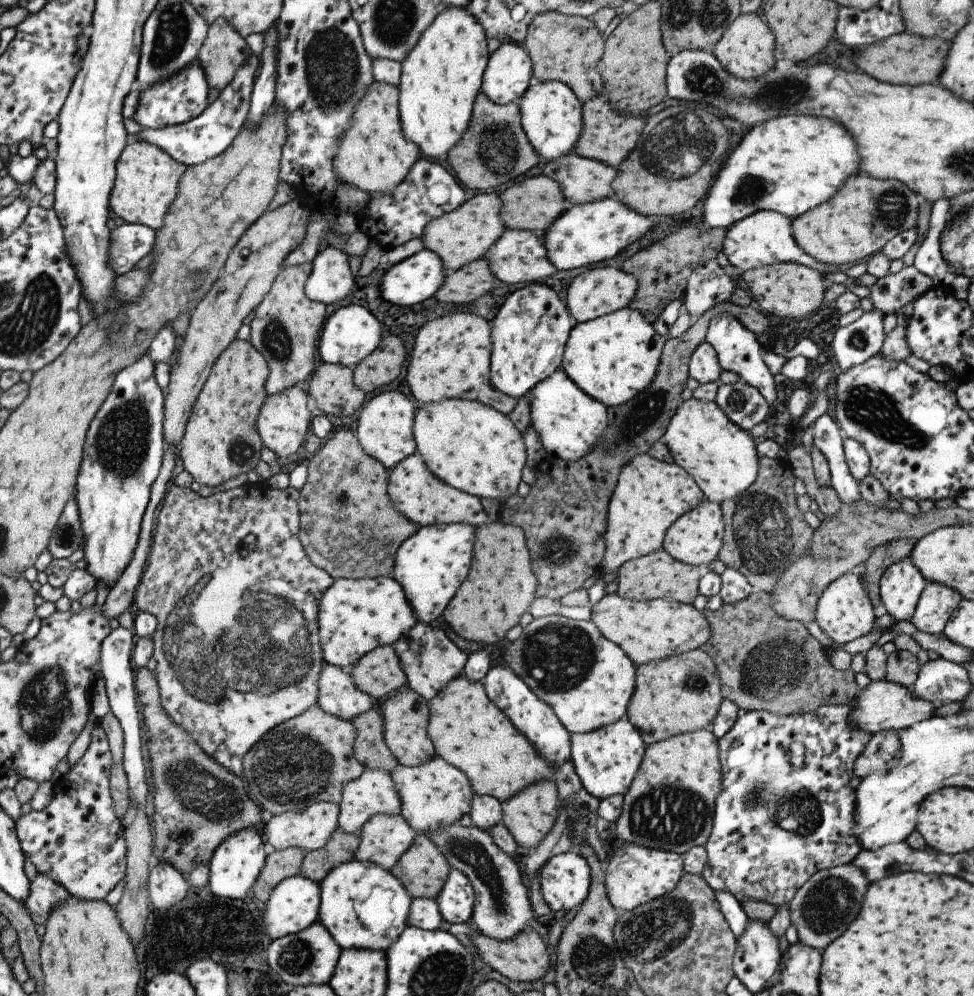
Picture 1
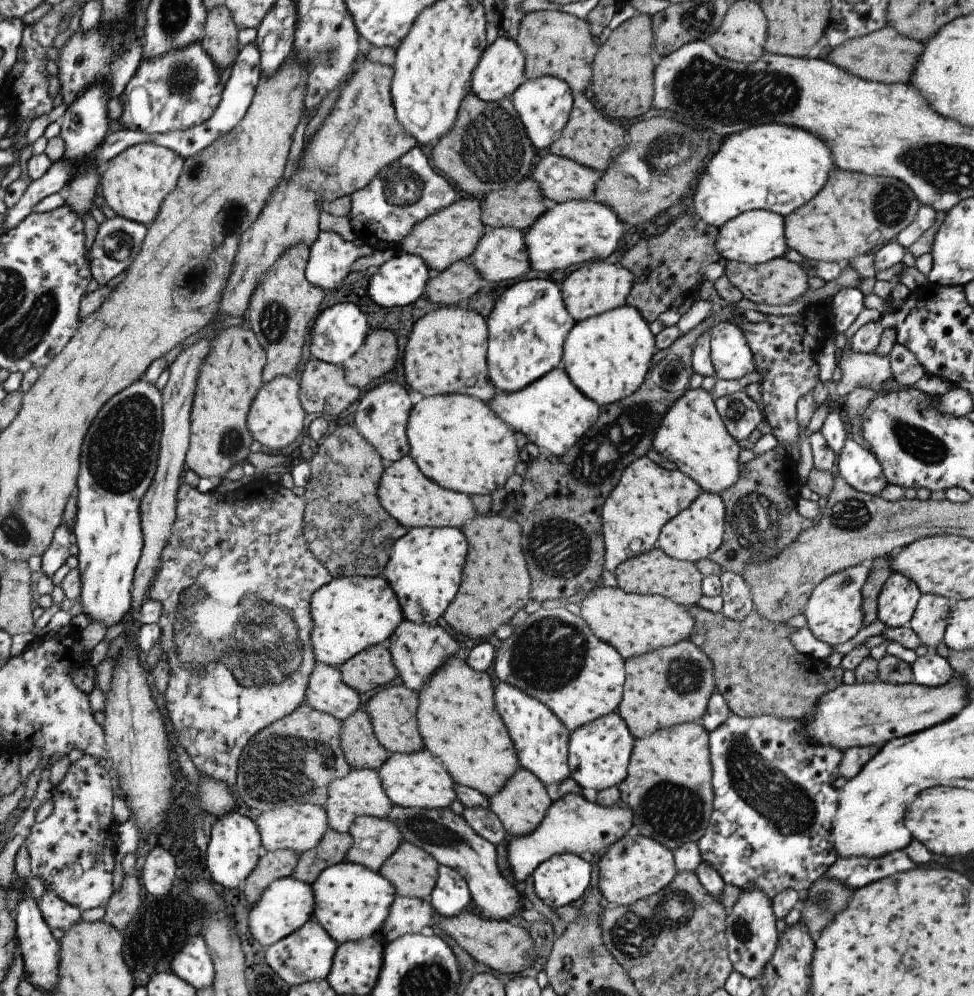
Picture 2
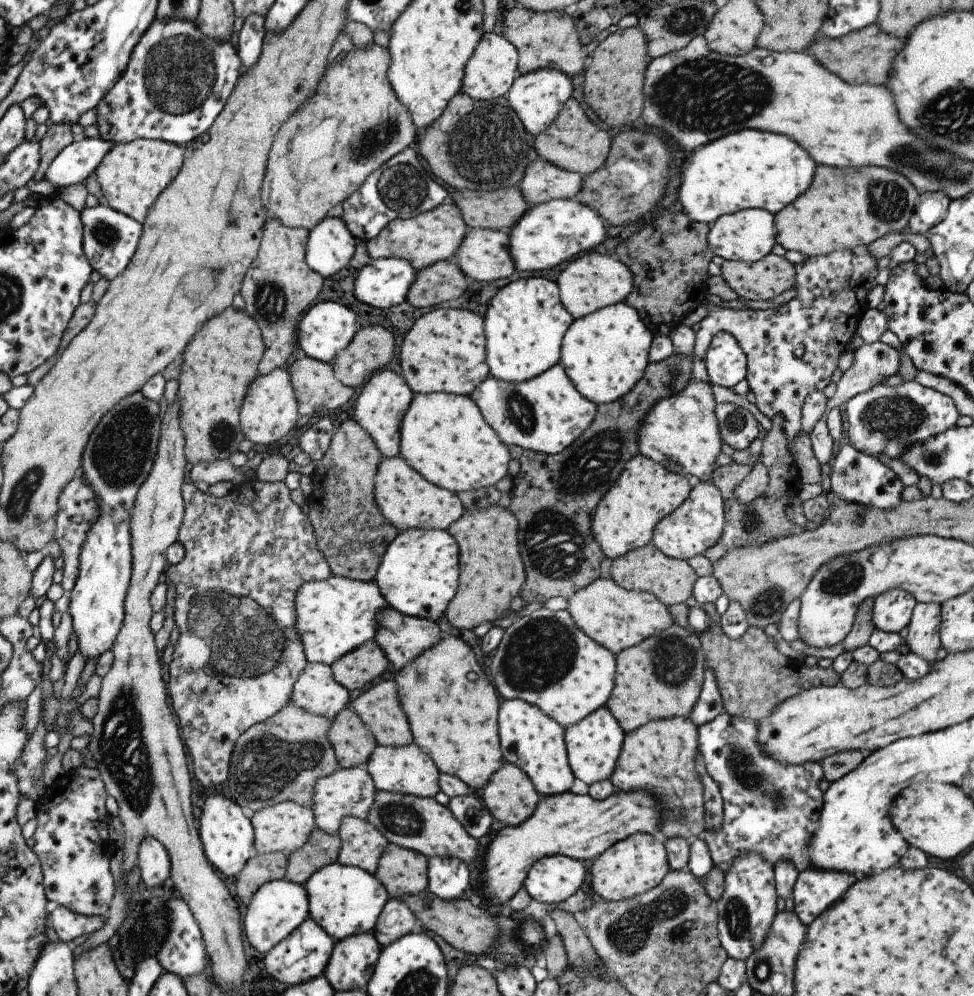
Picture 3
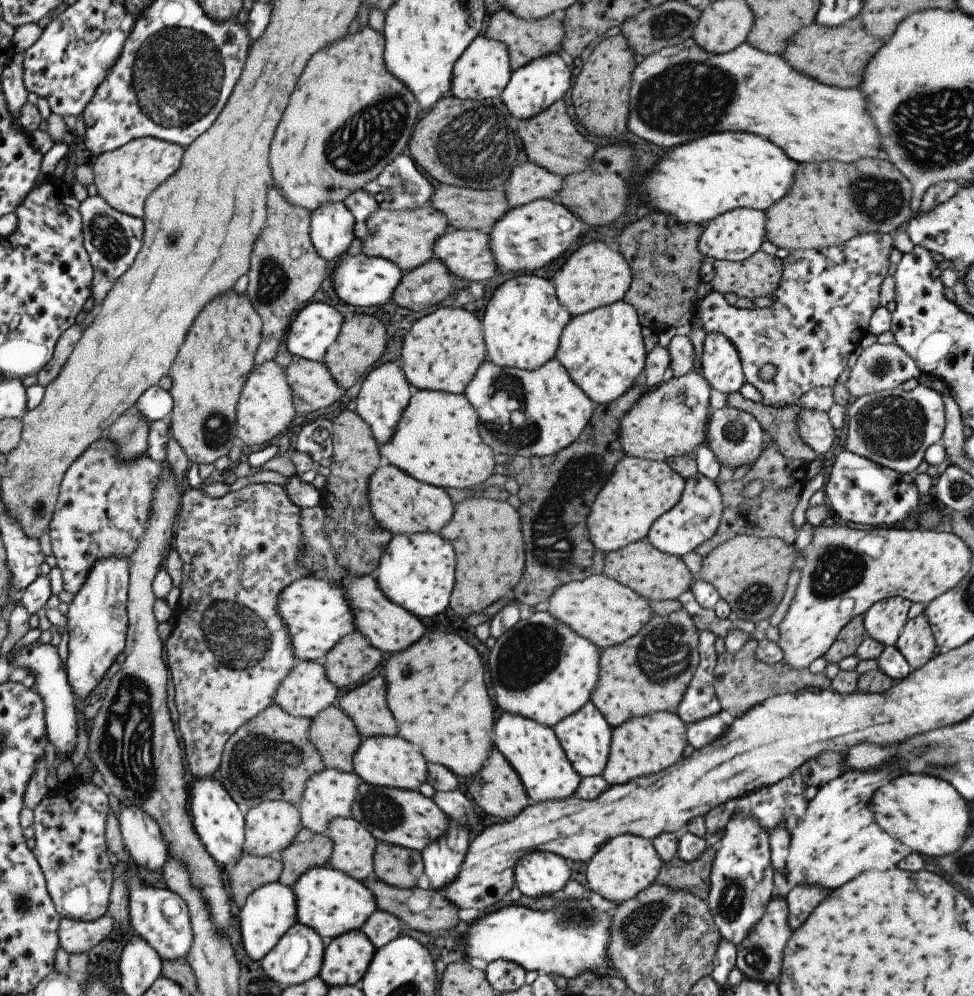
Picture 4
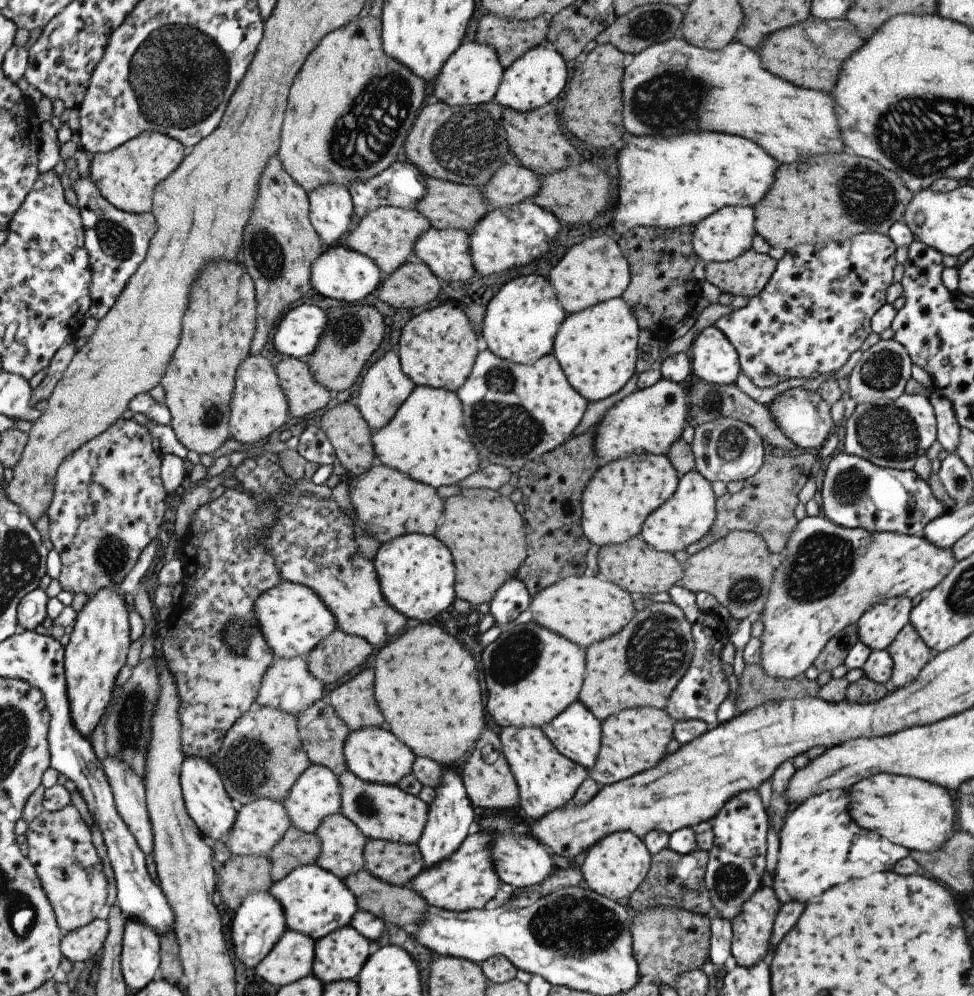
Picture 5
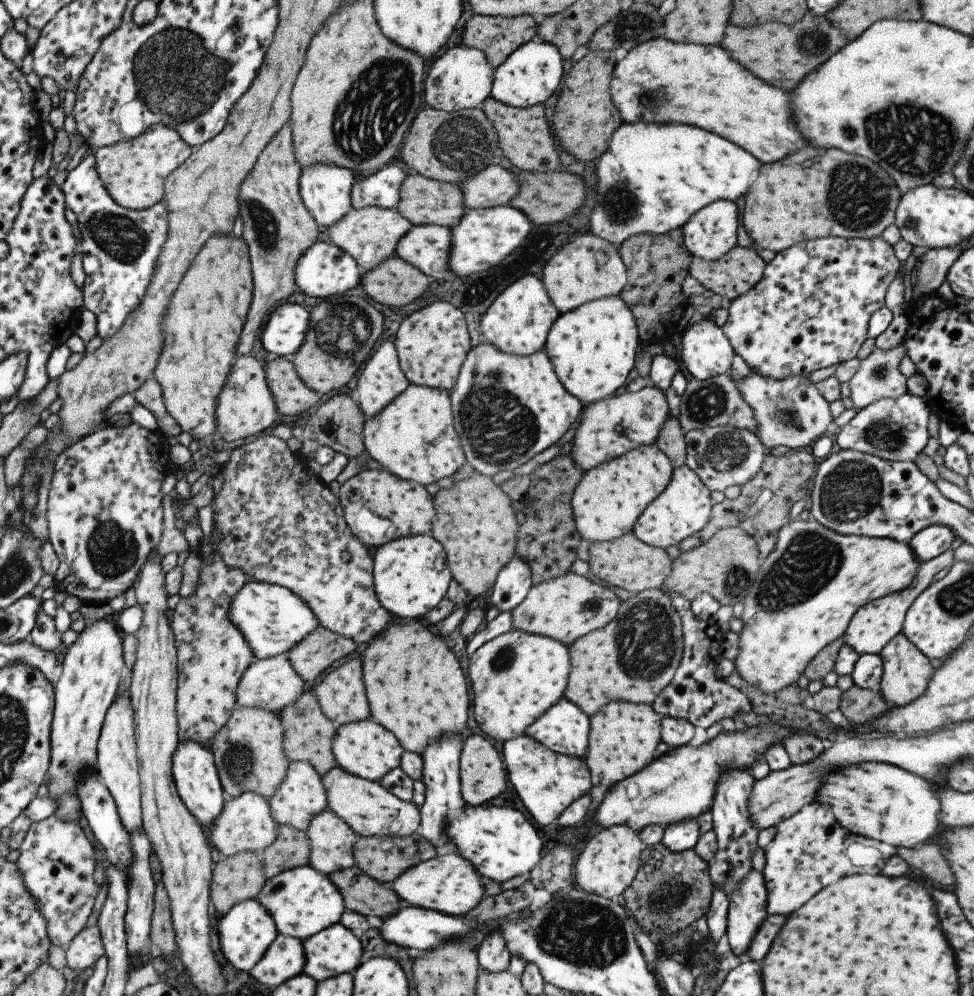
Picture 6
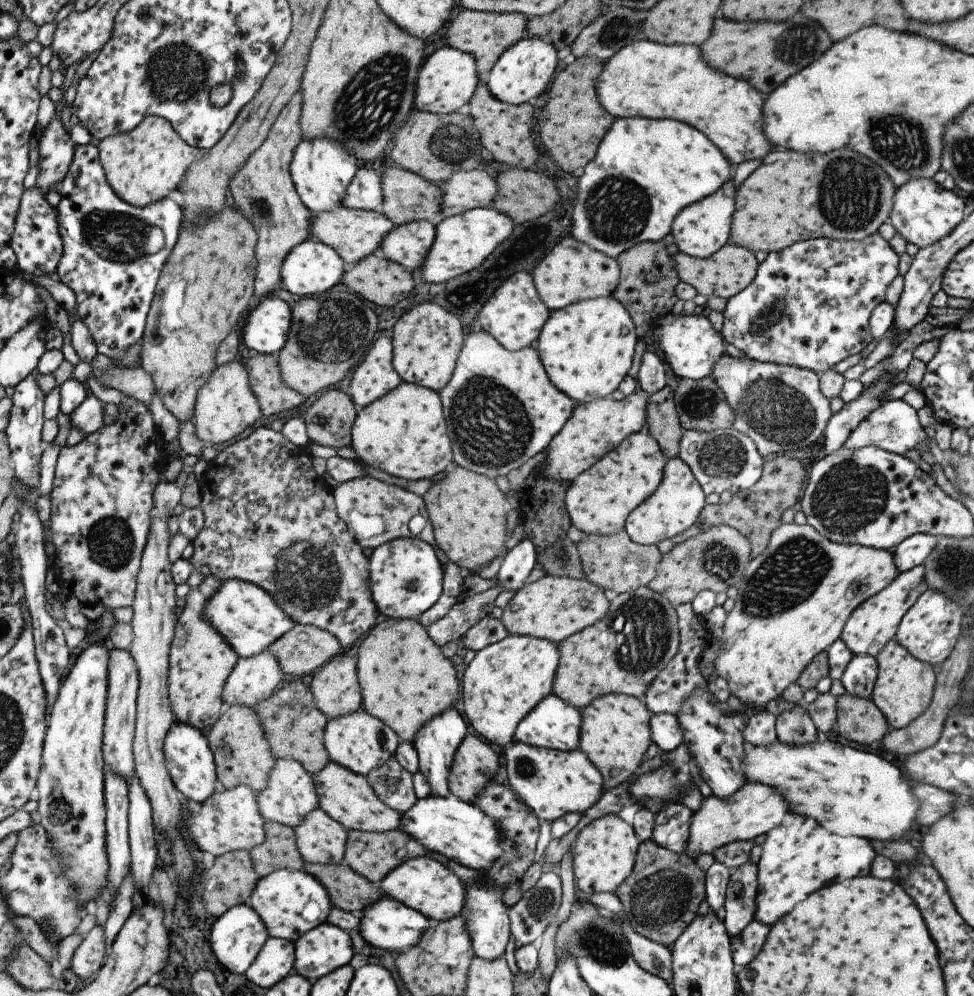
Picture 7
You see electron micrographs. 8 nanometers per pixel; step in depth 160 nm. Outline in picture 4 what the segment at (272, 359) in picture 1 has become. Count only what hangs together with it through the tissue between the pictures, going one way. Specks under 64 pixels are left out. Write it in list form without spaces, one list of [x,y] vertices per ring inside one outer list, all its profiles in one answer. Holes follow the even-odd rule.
[[[269,188],[267,190],[267,218],[265,218],[263,228],[257,235],[257,242],[253,244],[253,250],[251,250],[249,270],[247,271],[249,282],[245,291],[262,322],[260,341],[254,354],[255,365],[274,358],[277,346],[279,346],[283,334],[286,333],[292,318],[315,294],[317,288],[321,286],[321,282],[329,275],[326,260],[317,254],[310,241],[309,233],[310,212],[306,208],[291,204],[279,190]]]

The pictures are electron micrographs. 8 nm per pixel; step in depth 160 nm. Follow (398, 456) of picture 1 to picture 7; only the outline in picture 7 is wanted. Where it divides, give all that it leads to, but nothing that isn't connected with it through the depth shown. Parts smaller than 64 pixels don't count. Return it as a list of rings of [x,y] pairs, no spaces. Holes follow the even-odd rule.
[[[379,336],[353,370],[348,385],[348,396],[357,407],[367,406],[400,382],[391,362],[392,346],[389,338]]]

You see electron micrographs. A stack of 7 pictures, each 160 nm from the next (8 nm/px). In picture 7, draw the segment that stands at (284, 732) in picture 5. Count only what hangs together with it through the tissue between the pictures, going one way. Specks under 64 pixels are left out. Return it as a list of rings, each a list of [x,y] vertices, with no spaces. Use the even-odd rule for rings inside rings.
[[[225,706],[217,720],[204,732],[214,758],[216,779],[223,788],[247,785],[255,794],[265,785],[274,758],[265,740],[257,715],[249,707]]]

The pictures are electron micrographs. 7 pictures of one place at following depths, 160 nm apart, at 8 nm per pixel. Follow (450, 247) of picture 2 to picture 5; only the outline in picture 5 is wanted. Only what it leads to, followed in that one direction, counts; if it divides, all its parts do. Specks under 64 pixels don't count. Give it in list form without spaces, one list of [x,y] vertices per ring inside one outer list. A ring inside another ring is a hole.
[[[385,204],[372,211],[366,212],[355,224],[355,228],[348,234],[345,234],[345,245],[347,248],[366,256],[379,270],[386,276],[392,270],[400,267],[406,260],[412,259],[412,248],[415,239],[430,227],[429,221],[415,208],[402,209],[399,207],[390,207]]]

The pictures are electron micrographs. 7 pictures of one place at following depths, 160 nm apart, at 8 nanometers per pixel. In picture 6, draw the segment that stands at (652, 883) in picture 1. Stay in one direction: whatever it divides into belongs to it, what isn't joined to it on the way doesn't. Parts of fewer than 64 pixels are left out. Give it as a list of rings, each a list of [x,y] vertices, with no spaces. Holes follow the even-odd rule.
[[[624,824],[598,830],[586,841],[583,850],[575,856],[572,868],[573,885],[598,897],[615,900],[631,884],[640,867],[641,851],[645,848],[646,845],[639,840],[637,833]]]

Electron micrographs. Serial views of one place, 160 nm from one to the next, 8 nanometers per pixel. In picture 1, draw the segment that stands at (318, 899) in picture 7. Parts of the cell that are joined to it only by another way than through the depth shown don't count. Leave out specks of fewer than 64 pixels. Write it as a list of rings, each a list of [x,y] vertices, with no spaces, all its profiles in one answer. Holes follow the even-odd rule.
[[[354,858],[333,867],[319,882],[317,918],[340,949],[369,949],[385,952],[406,926],[410,896],[389,872]]]

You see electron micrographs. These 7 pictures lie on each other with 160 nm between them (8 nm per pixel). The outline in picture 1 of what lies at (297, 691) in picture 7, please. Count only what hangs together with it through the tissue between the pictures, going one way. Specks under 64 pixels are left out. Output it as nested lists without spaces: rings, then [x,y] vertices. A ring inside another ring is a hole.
[[[375,707],[354,716],[355,740],[352,751],[355,760],[365,769],[379,769],[390,773],[398,765],[382,737],[382,716]]]

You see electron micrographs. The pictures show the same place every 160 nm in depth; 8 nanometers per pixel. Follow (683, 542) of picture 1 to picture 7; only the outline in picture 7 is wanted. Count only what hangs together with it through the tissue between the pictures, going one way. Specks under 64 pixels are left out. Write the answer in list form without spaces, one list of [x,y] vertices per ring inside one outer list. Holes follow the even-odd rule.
[[[677,456],[666,459],[657,488],[641,501],[625,518],[623,530],[634,543],[655,545],[660,540],[673,538],[689,528],[705,505],[705,495],[689,467]]]

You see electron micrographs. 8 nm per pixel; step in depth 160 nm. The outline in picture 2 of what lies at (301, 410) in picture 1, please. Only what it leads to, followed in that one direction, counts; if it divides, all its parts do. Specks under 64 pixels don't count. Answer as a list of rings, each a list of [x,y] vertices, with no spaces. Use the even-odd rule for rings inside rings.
[[[277,375],[266,383],[262,383],[257,389],[246,414],[246,425],[252,440],[257,440],[264,450],[270,452],[291,444],[299,436],[299,432],[303,430],[303,418],[305,418],[306,412],[299,402],[298,392],[299,385],[297,382],[286,375]]]

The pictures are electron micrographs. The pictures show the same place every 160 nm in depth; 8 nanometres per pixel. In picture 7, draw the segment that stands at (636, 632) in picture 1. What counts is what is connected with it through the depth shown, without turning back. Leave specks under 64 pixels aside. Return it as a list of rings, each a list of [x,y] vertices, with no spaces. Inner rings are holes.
[[[544,575],[523,585],[502,608],[501,624],[508,634],[545,639],[556,645],[574,632],[593,624],[607,612],[603,590],[583,579]]]

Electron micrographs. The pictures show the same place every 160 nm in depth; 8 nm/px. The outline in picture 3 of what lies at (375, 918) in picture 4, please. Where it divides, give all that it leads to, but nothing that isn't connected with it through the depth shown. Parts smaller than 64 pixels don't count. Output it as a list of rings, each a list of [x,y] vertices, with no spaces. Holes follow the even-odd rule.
[[[388,898],[373,925],[373,936],[380,948],[418,930],[418,922],[405,903]]]

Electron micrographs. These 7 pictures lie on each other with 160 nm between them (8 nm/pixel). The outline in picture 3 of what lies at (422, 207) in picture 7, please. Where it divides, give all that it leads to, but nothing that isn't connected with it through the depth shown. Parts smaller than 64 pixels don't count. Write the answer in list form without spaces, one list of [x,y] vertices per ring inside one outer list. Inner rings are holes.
[[[517,186],[495,189],[492,191],[453,191],[447,201],[453,203],[460,212],[462,221],[469,229],[493,229],[498,232],[510,229],[517,219],[529,208]]]

